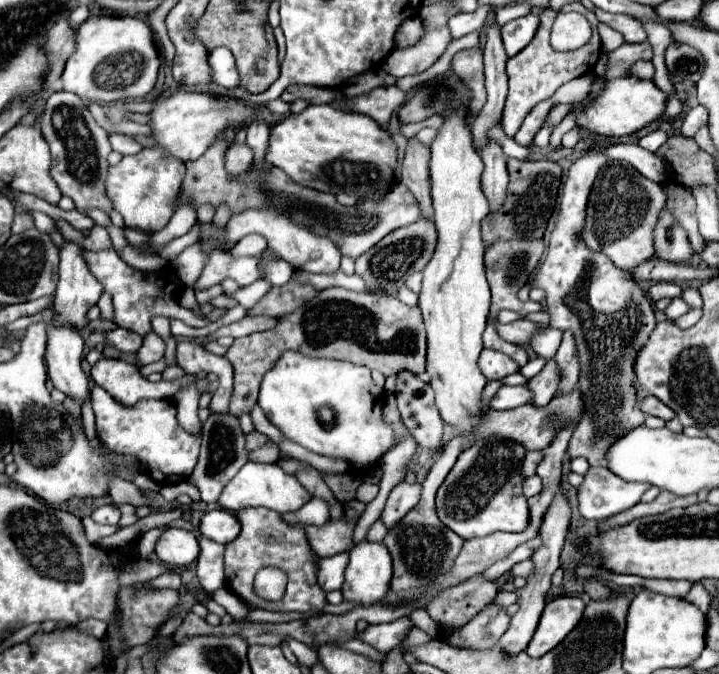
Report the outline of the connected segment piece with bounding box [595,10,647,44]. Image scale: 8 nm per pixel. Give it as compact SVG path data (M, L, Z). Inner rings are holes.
M595 10L595 16L599 18L599 22L605 22L613 30L621 32L625 42L631 42L631 44L637 42L639 44L639 42L647 40L647 32L639 20L631 20L623 14L609 14L609 12L601 12L601 10Z

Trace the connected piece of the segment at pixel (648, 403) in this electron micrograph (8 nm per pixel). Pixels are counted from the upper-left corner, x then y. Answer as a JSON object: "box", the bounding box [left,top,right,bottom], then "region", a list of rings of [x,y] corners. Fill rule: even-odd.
{"box":[641,394,675,420],"region":[[[647,394],[643,400],[641,400],[641,410],[643,410],[643,414],[647,414],[647,416],[657,416],[657,418],[663,418],[663,420],[671,420],[671,418],[675,418],[675,412],[669,408],[669,406],[665,406],[663,402],[659,402],[655,396],[651,396],[651,394]]]}

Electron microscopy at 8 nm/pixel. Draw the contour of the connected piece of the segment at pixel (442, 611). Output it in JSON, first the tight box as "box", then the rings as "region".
{"box":[425,574,497,628],"region":[[[475,574],[465,582],[439,592],[439,596],[427,602],[425,610],[439,626],[461,628],[495,596],[497,584],[493,580],[483,578],[483,574]]]}

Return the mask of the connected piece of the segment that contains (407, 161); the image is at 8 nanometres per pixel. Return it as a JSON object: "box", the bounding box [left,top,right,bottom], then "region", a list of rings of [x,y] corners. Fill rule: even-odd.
{"box":[401,138,433,218],"region":[[[409,138],[403,166],[401,182],[413,192],[421,208],[421,218],[433,218],[431,192],[429,192],[429,146],[421,144],[417,138]]]}

